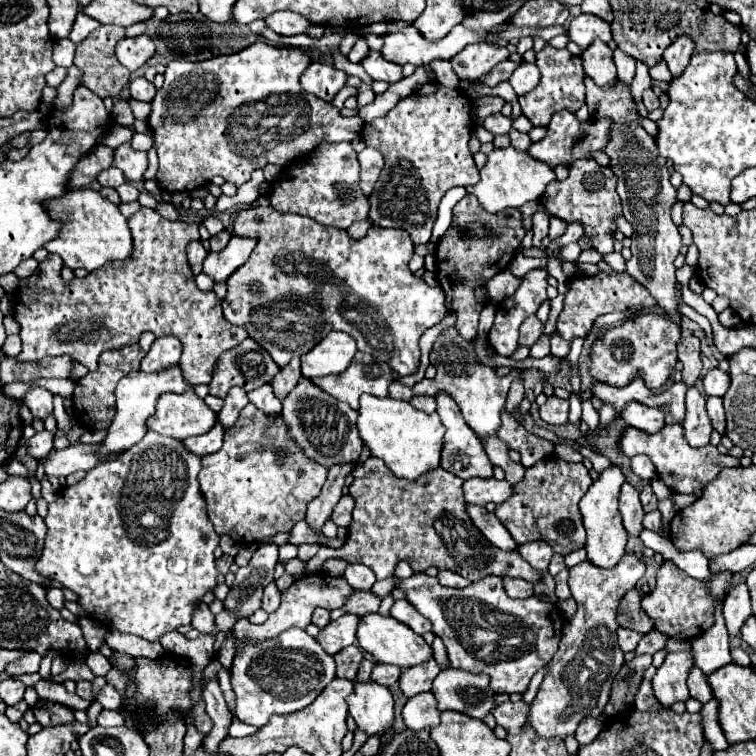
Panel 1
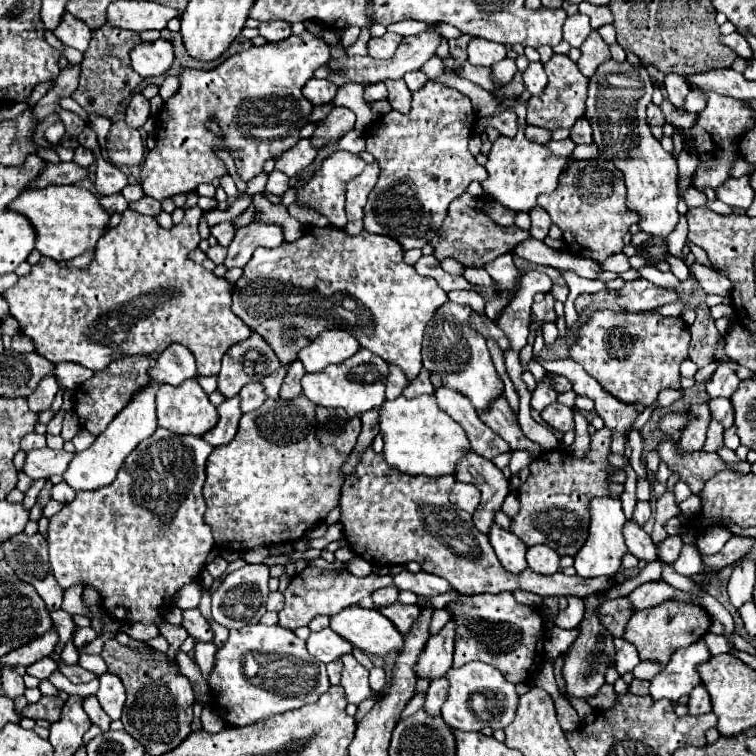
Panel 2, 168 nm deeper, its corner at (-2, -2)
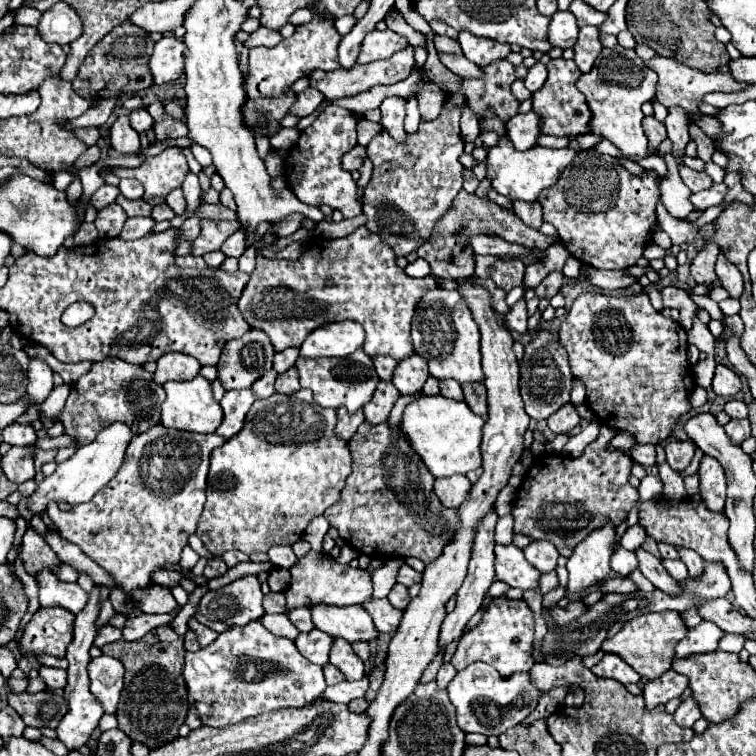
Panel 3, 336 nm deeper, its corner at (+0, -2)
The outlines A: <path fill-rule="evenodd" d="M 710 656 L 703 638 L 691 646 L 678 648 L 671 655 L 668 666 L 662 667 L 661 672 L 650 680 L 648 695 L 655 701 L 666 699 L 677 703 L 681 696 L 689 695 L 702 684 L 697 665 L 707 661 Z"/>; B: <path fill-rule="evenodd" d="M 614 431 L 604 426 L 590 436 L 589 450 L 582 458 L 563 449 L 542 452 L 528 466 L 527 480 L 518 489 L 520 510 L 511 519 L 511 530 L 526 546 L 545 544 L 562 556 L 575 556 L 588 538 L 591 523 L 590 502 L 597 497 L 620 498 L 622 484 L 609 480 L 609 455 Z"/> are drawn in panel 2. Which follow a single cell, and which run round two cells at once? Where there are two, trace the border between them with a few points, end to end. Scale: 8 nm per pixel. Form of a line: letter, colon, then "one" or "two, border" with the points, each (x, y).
A: one
B: one

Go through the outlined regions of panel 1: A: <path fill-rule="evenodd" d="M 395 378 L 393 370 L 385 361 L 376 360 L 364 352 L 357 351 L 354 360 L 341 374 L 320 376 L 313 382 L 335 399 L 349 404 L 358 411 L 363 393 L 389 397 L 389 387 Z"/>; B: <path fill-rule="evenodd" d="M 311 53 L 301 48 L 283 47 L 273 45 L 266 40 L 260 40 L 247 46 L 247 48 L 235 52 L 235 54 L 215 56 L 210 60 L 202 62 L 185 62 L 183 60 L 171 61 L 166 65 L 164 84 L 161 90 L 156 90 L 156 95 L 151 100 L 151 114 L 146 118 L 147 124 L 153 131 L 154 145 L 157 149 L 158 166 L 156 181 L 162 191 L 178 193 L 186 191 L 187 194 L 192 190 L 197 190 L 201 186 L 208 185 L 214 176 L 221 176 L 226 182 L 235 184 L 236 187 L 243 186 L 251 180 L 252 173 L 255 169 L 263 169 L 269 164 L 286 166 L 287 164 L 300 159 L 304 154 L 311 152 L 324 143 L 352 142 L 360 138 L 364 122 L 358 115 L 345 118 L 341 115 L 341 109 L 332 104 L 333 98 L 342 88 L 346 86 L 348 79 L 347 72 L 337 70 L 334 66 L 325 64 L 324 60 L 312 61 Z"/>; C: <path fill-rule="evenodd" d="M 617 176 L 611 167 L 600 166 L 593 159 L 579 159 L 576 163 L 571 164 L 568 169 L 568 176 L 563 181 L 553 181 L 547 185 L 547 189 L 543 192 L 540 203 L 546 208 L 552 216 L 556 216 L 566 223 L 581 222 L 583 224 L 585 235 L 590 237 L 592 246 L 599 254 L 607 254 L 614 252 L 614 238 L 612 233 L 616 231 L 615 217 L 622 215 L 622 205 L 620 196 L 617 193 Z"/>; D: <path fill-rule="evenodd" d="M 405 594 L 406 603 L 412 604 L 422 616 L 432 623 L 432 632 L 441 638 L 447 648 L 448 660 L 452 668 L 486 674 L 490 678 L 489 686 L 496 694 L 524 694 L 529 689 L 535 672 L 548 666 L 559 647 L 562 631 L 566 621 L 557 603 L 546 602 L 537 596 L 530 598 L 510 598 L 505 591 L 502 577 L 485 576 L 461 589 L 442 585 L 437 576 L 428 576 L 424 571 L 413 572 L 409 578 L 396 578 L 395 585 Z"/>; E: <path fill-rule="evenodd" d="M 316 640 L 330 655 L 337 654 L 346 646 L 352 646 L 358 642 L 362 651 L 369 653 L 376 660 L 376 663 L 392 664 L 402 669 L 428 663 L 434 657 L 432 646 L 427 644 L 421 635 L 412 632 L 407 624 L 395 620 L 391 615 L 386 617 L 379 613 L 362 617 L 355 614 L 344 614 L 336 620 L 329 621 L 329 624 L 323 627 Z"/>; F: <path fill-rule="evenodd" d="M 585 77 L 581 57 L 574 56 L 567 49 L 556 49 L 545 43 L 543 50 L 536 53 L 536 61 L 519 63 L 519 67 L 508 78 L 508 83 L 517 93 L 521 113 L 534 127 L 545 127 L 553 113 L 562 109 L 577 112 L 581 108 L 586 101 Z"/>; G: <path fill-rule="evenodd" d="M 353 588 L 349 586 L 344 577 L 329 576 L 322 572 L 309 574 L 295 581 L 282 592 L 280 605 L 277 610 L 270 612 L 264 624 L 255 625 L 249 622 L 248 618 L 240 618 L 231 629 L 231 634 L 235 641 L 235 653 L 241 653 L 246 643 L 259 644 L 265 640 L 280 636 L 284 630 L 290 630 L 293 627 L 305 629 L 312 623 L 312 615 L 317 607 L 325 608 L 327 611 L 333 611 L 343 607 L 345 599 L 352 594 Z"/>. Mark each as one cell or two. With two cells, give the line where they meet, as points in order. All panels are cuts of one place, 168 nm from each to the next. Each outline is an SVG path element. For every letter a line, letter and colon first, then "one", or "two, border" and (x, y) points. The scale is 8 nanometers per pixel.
A: one
B: two, border (311, 60), (299, 77), (299, 84), (308, 93), (331, 102)
C: one
D: one
E: two, border (362, 617), (356, 628), (356, 639), (358, 641)
F: two, border (534, 62), (539, 73), (538, 81), (531, 90), (518, 96)
G: one

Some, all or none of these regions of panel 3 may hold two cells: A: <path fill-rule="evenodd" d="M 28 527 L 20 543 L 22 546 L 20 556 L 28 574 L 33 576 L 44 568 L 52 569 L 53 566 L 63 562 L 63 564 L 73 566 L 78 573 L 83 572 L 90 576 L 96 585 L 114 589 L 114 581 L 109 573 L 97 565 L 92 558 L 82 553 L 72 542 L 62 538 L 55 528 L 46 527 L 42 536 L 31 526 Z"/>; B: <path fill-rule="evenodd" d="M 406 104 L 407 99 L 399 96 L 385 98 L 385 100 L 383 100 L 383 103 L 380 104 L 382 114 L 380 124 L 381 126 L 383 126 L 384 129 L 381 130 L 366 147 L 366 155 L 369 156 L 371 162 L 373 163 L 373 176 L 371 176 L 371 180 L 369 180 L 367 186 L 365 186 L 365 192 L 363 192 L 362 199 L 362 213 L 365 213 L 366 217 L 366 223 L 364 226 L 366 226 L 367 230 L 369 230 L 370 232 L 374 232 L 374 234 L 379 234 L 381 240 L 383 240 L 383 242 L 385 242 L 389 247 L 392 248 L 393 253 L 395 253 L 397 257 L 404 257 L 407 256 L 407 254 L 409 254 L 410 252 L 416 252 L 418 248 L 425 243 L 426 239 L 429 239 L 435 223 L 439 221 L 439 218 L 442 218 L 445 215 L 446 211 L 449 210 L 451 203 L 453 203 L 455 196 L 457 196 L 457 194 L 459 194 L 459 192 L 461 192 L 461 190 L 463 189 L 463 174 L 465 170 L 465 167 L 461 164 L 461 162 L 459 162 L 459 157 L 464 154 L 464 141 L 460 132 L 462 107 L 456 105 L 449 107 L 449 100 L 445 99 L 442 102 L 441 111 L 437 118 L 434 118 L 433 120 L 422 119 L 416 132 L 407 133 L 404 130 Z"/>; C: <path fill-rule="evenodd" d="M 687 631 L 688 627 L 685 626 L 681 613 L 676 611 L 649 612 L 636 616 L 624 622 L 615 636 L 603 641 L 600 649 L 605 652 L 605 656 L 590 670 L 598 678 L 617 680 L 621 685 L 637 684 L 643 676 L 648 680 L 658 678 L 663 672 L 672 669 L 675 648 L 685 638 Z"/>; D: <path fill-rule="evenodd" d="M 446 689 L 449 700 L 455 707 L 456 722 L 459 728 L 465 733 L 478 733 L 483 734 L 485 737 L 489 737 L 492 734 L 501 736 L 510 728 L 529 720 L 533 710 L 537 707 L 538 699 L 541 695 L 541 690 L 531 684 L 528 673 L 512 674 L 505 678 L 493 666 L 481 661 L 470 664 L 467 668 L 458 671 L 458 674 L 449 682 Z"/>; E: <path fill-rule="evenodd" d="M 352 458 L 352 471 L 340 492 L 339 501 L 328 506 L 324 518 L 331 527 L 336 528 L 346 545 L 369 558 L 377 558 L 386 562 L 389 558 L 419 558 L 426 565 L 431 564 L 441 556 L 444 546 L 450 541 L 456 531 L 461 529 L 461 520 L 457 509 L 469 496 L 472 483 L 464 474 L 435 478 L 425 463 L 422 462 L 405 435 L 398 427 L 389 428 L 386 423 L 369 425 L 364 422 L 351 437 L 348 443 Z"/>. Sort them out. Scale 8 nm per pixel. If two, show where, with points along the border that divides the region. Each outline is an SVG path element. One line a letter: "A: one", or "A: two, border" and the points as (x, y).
A: two, border (43, 536), (44, 541), (60, 562)
B: two, border (384, 128), (397, 141), (402, 141), (407, 133)
C: two, border (605, 653), (617, 654), (642, 676)
D: one
E: two, border (436, 478), (433, 483), (433, 492), (444, 507), (456, 509)

